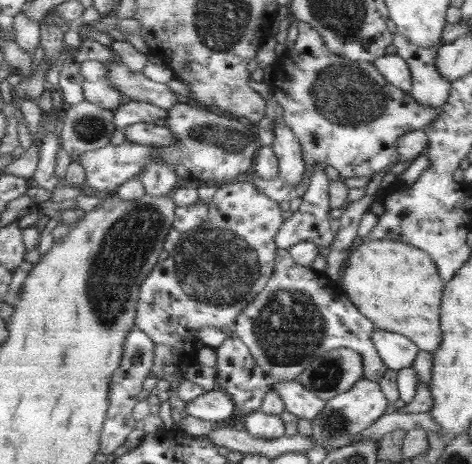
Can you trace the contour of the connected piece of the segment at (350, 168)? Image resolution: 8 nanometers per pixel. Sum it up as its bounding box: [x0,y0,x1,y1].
[245,21,441,202]

